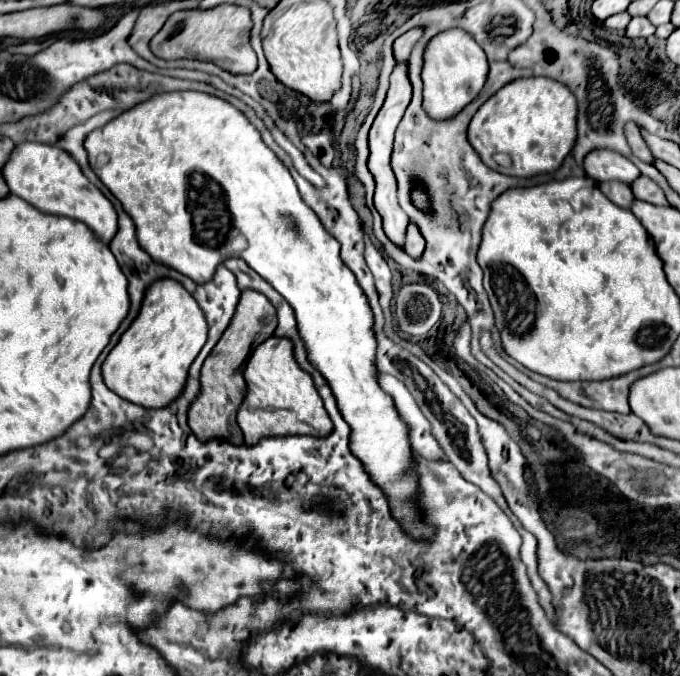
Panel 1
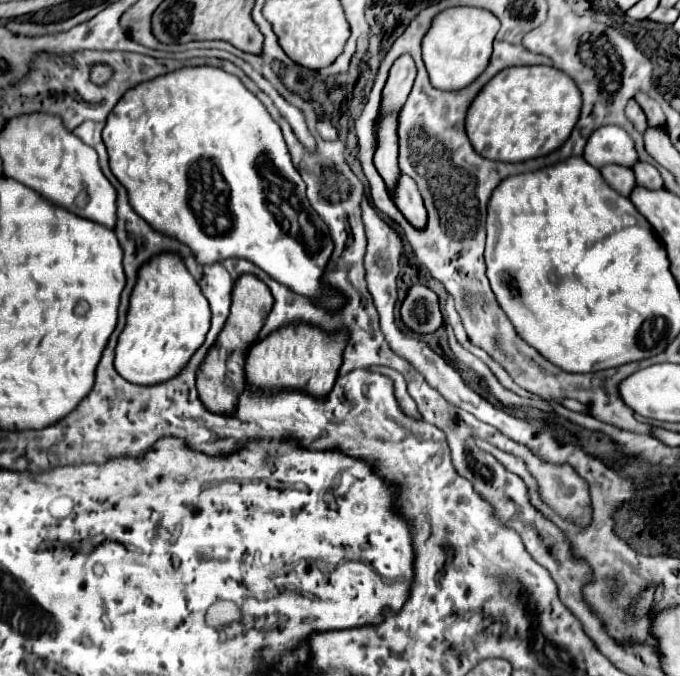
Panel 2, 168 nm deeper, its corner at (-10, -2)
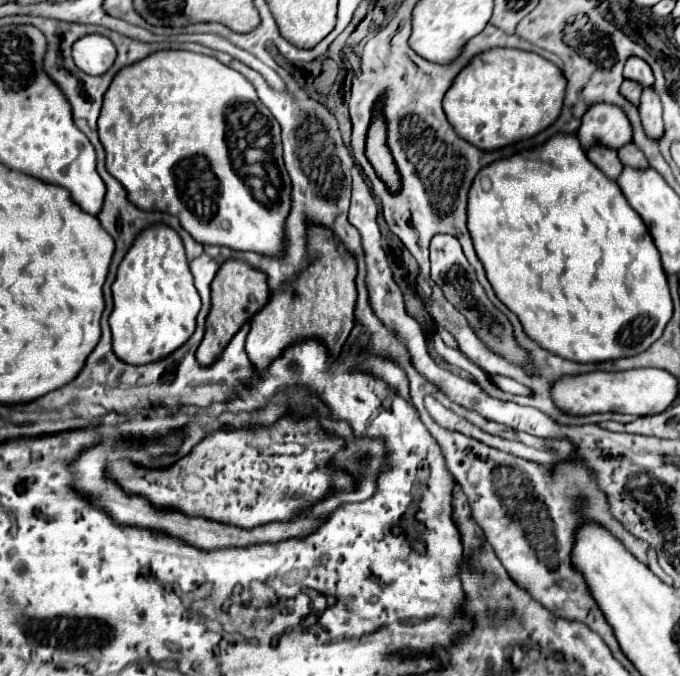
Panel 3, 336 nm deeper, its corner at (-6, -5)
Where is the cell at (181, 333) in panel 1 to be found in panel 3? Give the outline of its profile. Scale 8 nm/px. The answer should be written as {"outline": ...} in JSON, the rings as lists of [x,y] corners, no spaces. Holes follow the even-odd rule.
{"outline":[[[155,223],[135,237],[117,269],[111,291],[113,311],[109,325],[113,331],[113,351],[119,359],[131,365],[151,363],[173,353],[193,335],[201,299],[193,285],[183,241],[171,227]]]}

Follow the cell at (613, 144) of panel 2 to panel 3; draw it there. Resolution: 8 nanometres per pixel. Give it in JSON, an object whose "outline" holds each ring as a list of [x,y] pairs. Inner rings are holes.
{"outline":[[[599,103],[591,105],[587,113],[583,113],[577,135],[585,151],[595,143],[619,149],[631,141],[631,123],[617,105]]]}

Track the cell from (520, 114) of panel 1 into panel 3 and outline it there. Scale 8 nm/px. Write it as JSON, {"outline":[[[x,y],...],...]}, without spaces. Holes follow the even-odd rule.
{"outline":[[[493,47],[475,55],[469,61],[469,65],[459,71],[455,81],[451,83],[451,89],[447,91],[447,97],[443,99],[443,109],[455,133],[459,133],[459,137],[471,141],[479,149],[491,151],[521,139],[529,139],[539,131],[543,131],[545,127],[549,127],[561,113],[565,85],[567,81],[561,69],[551,61],[543,59],[541,55],[521,51],[521,49],[511,49],[511,47]]]}

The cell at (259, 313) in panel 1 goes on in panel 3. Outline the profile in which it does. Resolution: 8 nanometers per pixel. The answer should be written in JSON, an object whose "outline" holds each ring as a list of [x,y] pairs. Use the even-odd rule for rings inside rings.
{"outline":[[[225,261],[215,275],[215,281],[211,283],[211,311],[207,315],[207,329],[205,337],[197,349],[197,361],[201,365],[209,365],[215,359],[219,359],[221,351],[225,345],[231,341],[231,337],[241,329],[243,323],[251,319],[251,315],[261,309],[269,299],[269,285],[267,285],[267,275],[245,261]]]}

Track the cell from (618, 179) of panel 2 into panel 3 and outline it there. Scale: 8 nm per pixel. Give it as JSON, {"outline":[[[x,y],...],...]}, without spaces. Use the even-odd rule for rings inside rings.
{"outline":[[[593,145],[587,151],[587,157],[599,167],[603,169],[603,173],[611,179],[617,179],[619,173],[623,171],[623,163],[617,157],[617,151],[613,151],[611,147],[603,147],[603,145]]]}

